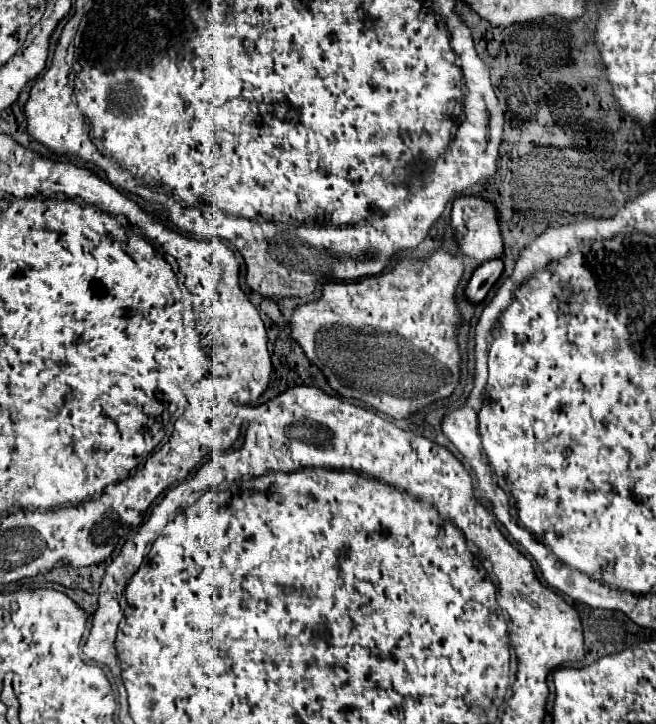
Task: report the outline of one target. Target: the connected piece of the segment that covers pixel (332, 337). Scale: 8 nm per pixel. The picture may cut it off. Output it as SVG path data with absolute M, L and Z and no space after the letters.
M437 250L431 258L401 258L395 270L355 282L331 282L323 286L323 296L299 306L291 316L293 338L301 344L307 358L327 376L329 386L345 398L357 398L375 410L405 418L411 412L447 398L459 380L459 348L455 326L461 316L455 308L455 288L463 274L463 262Z

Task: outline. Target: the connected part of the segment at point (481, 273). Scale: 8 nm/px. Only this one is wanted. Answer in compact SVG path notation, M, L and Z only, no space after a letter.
M495 260L495 262L487 262L481 268L477 268L465 288L465 298L471 304L479 304L483 302L483 298L487 296L487 292L491 290L491 286L499 280L503 272L503 262Z

